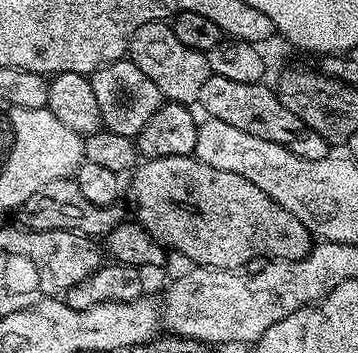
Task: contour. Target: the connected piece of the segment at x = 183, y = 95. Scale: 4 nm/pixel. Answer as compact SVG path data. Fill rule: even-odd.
M154 21L145 23L145 27L137 27L137 31L131 36L131 48L129 60L163 92L168 102L176 105L194 106L201 95L201 87L205 79L211 76L211 68L207 62L206 53L193 51L193 47L185 47L181 39L171 29L167 21Z

